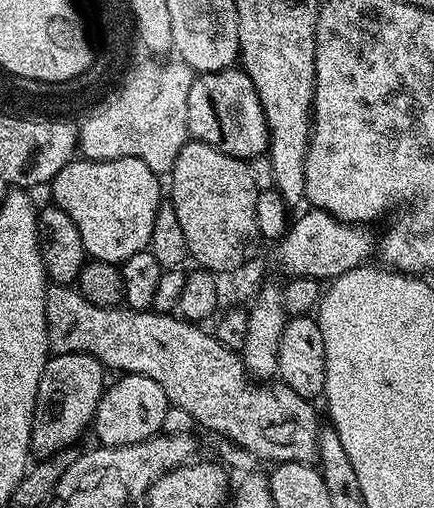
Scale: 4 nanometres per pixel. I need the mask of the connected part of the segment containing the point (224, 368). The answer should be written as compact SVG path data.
M50 284L45 290L45 314L47 315L47 339L49 340L49 348L54 354L82 353L83 355L91 355L92 357L98 357L106 370L113 371L113 369L118 369L116 372L121 375L126 373L138 373L139 375L147 375L147 379L155 379L155 383L159 383L159 387L163 387L163 391L167 395L167 399L172 408L187 411L187 415L191 415L194 422L196 422L200 428L202 425L203 428L210 429L211 432L218 433L219 436L225 437L221 439L224 439L226 442L251 451L251 455L260 459L262 462L273 461L272 463L280 463L283 461L308 461L313 463L318 460L319 420L317 421L317 413L313 410L314 402L303 395L295 395L295 391L291 391L291 387L287 387L286 385L280 383L258 383L256 380L251 379L249 372L245 369L245 364L241 362L240 352L228 349L224 343L217 340L212 332L204 333L204 331L201 330L204 328L202 328L200 324L186 321L177 315L158 313L156 311L142 311L128 307L118 307L115 309L95 307L95 303L91 303L86 299L77 288L55 284Z

